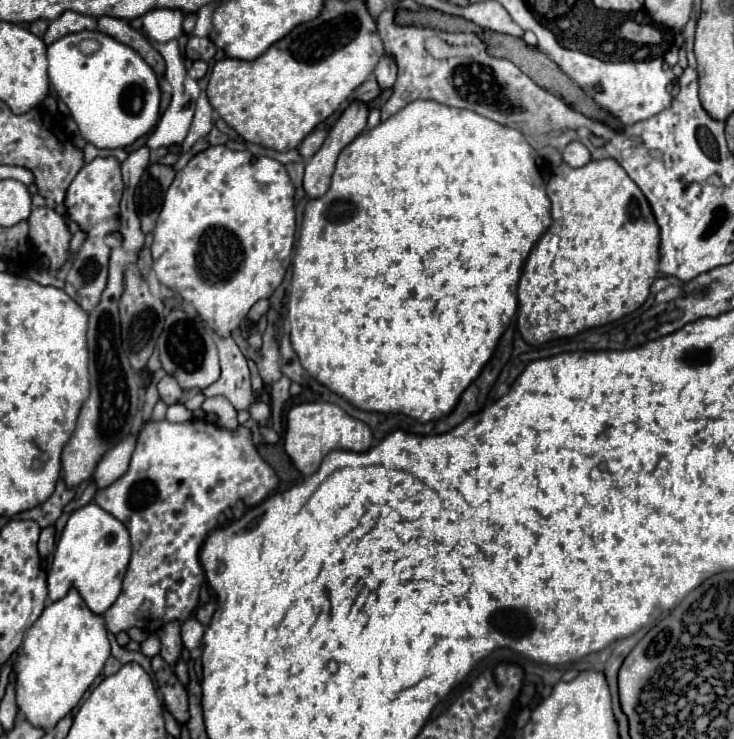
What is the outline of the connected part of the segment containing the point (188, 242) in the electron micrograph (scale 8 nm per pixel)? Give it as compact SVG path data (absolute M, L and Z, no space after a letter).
M224 145L208 147L176 173L166 193L152 243L156 277L192 305L216 335L230 337L250 307L260 299L270 299L282 283L294 247L294 217L294 185L282 163L252 157L250 151L230 151Z

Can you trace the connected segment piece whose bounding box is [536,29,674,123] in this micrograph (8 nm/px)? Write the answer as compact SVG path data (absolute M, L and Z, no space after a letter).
M548 29L548 35L536 35L538 49L544 51L550 59L556 61L556 65L574 79L580 87L590 89L594 83L602 83L602 93L590 91L594 101L614 113L624 123L644 121L664 109L668 109L672 101L672 93L668 93L668 83L674 81L672 69L662 67L662 57L658 59L646 59L646 61L622 61L622 63L604 63L592 55L586 55L582 51L570 51L561 45L556 35Z

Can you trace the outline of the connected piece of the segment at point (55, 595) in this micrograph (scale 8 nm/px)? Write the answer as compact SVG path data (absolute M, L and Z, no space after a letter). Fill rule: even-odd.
M88 503L88 505L76 509L70 515L64 531L60 533L60 539L58 539L58 545L56 545L56 551L54 551L54 561L52 561L52 567L48 569L48 599L58 601L70 589L76 589L94 615L104 615L120 595L122 577L126 573L128 561L130 561L128 529L116 517L112 517L104 509L100 509L96 503Z

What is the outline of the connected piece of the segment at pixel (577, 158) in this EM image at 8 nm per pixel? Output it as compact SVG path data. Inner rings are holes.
M574 141L574 143L566 145L566 149L562 151L562 159L570 167L584 167L590 161L590 153L588 153L588 149L584 145Z

